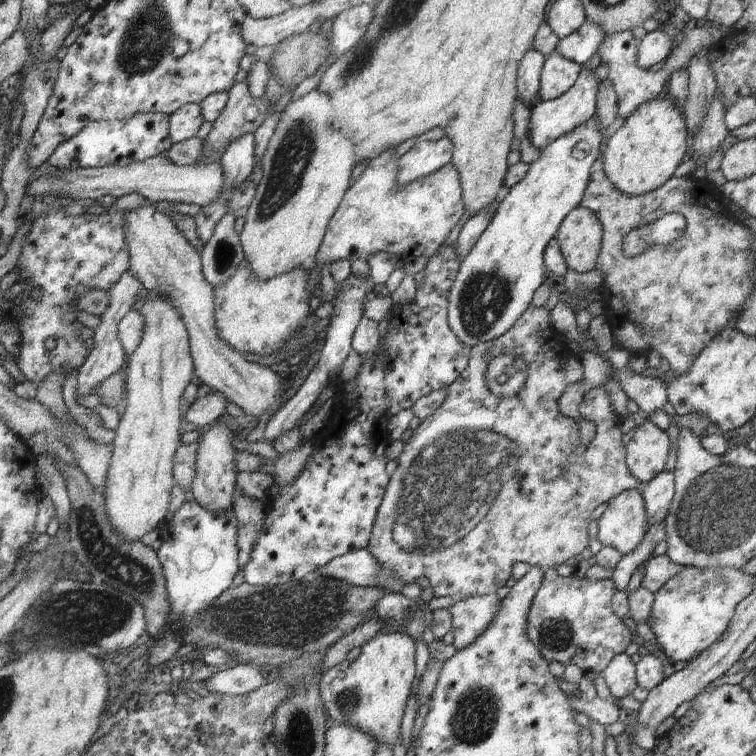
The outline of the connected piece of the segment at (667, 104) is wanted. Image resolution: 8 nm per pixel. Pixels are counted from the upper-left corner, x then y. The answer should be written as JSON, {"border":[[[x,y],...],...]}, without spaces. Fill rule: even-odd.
{"border":[[[652,100],[642,104],[608,140],[602,156],[603,172],[625,196],[649,194],[674,177],[687,152],[687,127],[675,100]]]}

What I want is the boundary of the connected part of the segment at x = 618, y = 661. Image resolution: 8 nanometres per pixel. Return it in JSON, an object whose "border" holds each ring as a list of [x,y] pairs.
{"border":[[[625,653],[617,655],[601,673],[613,697],[622,699],[637,688],[635,663]]]}

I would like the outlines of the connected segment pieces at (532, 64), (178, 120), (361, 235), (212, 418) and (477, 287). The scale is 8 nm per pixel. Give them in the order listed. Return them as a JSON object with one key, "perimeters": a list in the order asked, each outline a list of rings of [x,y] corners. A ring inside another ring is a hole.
{"perimeters":[[[[532,48],[519,63],[517,69],[517,96],[526,106],[532,106],[531,100],[540,89],[541,71],[544,55]]],[[[186,104],[169,117],[169,136],[172,143],[180,143],[196,137],[205,122],[200,106]]],[[[395,148],[388,149],[370,160],[366,170],[345,193],[317,253],[317,266],[314,271],[306,271],[313,294],[316,281],[320,279],[322,264],[332,264],[338,260],[366,261],[377,253],[394,254],[404,260],[415,260],[421,256],[430,259],[464,218],[465,207],[458,172],[451,163],[432,175],[400,185],[396,179],[399,159],[394,156],[394,152]]],[[[214,391],[204,398],[196,398],[186,414],[185,422],[194,424],[197,429],[204,432],[204,426],[210,425],[226,413],[226,398]]],[[[588,120],[585,124],[574,128],[571,132],[568,132],[565,136],[554,140],[549,146],[546,146],[541,150],[540,158],[536,162],[530,164],[530,169],[528,173],[519,184],[516,184],[504,200],[499,202],[499,206],[493,215],[493,218],[490,220],[488,227],[484,230],[484,233],[479,237],[479,240],[476,242],[474,249],[469,252],[465,257],[465,260],[461,262],[461,266],[458,270],[458,275],[456,279],[453,280],[453,286],[448,288],[447,294],[447,324],[448,327],[456,334],[456,337],[463,343],[465,346],[470,348],[477,346],[478,344],[495,340],[500,336],[503,336],[516,322],[520,319],[520,316],[526,312],[526,310],[531,306],[534,294],[536,290],[543,286],[545,281],[545,274],[547,268],[544,261],[544,252],[548,247],[548,244],[556,237],[557,231],[560,229],[564,218],[568,216],[572,210],[579,208],[581,206],[584,192],[588,187],[588,182],[590,181],[590,176],[592,175],[592,165],[600,154],[600,144],[602,145],[603,134],[601,132],[601,125],[597,120],[591,122]]]]}

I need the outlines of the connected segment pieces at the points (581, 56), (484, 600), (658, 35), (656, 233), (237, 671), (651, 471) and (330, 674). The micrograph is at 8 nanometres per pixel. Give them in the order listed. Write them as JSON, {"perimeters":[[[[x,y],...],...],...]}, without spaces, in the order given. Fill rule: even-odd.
{"perimeters":[[[[588,19],[576,33],[560,39],[556,50],[565,58],[582,66],[597,53],[605,36],[604,30]]],[[[496,593],[455,602],[448,609],[453,621],[453,646],[460,650],[475,642],[495,620],[501,602]]],[[[663,25],[642,38],[637,48],[637,64],[644,69],[651,69],[656,64],[662,64],[675,47],[672,37],[663,31]]],[[[667,213],[660,219],[643,221],[640,227],[634,228],[629,234],[626,234],[622,242],[623,254],[628,257],[636,257],[653,245],[673,244],[685,234],[686,228],[685,219],[679,213]]],[[[238,664],[234,668],[225,668],[214,672],[212,677],[205,680],[211,693],[239,696],[256,691],[266,685],[262,670],[252,664]]],[[[640,417],[625,446],[626,467],[642,484],[651,482],[664,471],[670,454],[670,438],[649,417]]],[[[401,631],[392,634],[379,634],[373,640],[362,646],[362,652],[356,660],[345,659],[341,664],[322,674],[320,694],[323,706],[334,724],[351,725],[363,732],[370,733],[379,742],[379,748],[393,747],[401,732],[408,696],[410,696],[412,682],[416,678],[416,640]]]]}

